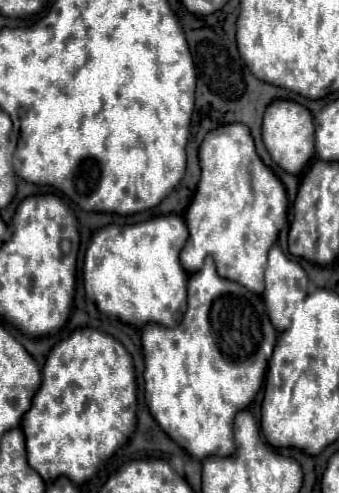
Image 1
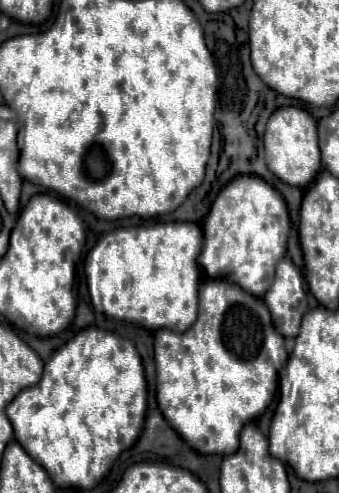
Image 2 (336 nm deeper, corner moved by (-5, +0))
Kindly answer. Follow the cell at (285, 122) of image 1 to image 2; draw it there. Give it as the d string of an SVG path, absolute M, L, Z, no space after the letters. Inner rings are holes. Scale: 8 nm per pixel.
M297 106L277 108L267 122L263 142L265 142L267 168L283 182L297 188L305 188L313 182L315 174L319 174L321 154L319 154L317 122L307 110L297 108Z

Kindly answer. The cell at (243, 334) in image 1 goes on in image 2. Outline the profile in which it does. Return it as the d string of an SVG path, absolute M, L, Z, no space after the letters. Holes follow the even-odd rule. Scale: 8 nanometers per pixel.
M209 279L199 288L198 296L198 314L197 320L187 332L171 332L171 330L157 330L154 336L154 361L156 367L156 391L157 402L165 420L175 428L175 432L193 448L197 450L199 454L235 454L237 448L239 448L239 432L241 428L255 420L259 414L263 414L263 410L269 406L275 390L277 390L278 374L281 368L285 365L288 354L286 353L285 343L283 337L276 332L272 323L271 316L269 316L269 310L265 306L265 302L261 298L255 298L251 296L249 292L245 292L241 286L237 284L231 284L227 280Z

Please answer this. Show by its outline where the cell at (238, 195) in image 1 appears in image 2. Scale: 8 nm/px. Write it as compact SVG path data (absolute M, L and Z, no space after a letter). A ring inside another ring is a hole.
M235 176L215 198L205 224L205 244L199 254L199 266L211 278L227 278L239 282L243 290L261 298L275 276L277 262L287 252L287 236L291 228L289 212L281 194L259 176Z

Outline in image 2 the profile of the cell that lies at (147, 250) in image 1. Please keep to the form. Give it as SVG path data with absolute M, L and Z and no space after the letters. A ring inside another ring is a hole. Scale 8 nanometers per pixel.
M155 221L143 226L118 228L103 234L97 246L85 258L85 274L94 309L117 320L127 320L147 330L169 328L185 332L197 318L197 286L199 266L197 256L203 246L203 232L195 222Z

